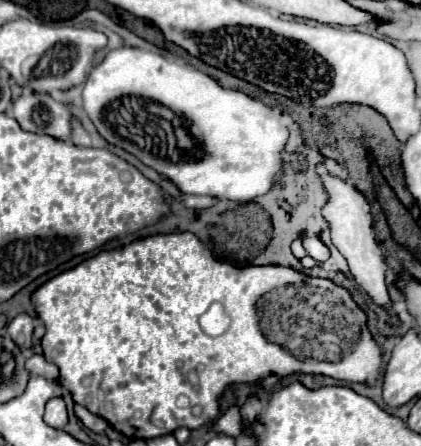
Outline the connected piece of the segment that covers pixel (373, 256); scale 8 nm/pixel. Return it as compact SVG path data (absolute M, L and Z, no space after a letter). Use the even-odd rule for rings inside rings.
M321 164L317 168L319 176L323 178L331 198L323 208L323 216L331 226L331 238L333 244L339 248L339 252L347 258L349 268L353 278L357 280L357 284L379 304L385 306L387 310L391 310L391 298L387 292L387 284L385 284L385 260L383 260L383 252L379 248L379 244L375 242L375 234L373 234L373 226L371 226L371 212L369 212L369 204L363 198L363 194L349 182L349 180L339 180L329 176L329 170L325 164ZM381 252L381 256L379 256Z

